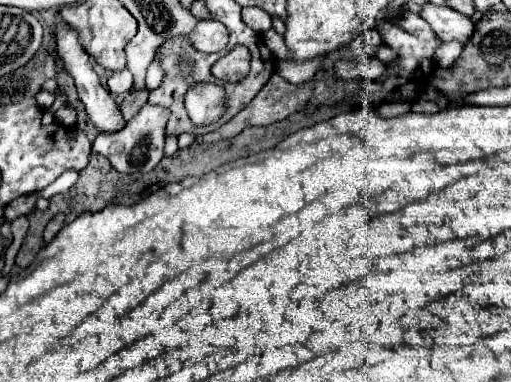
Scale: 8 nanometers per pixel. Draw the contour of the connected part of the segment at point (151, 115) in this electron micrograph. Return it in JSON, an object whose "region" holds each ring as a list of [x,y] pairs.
{"region":[[[143,105],[141,111],[125,125],[125,129],[113,135],[97,135],[91,145],[93,153],[105,153],[111,165],[121,173],[147,173],[163,159],[165,145],[165,123],[169,119],[169,109],[159,105]]]}

